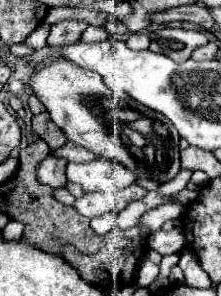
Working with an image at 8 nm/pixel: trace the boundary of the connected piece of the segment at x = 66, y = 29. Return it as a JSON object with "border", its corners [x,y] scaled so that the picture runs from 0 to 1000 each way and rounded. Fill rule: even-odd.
{"border":[[[344,64],[271,71],[271,78],[253,78],[253,84],[226,91],[217,152],[226,159],[299,159],[299,152],[353,145],[362,139],[362,118],[371,118],[371,105],[389,91],[398,91],[389,71],[344,71]]]}

